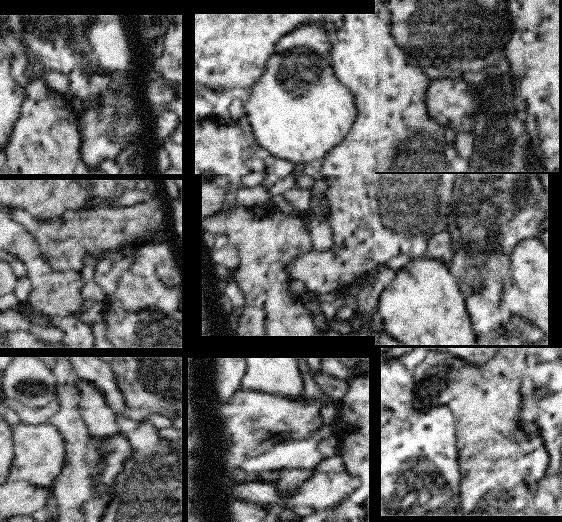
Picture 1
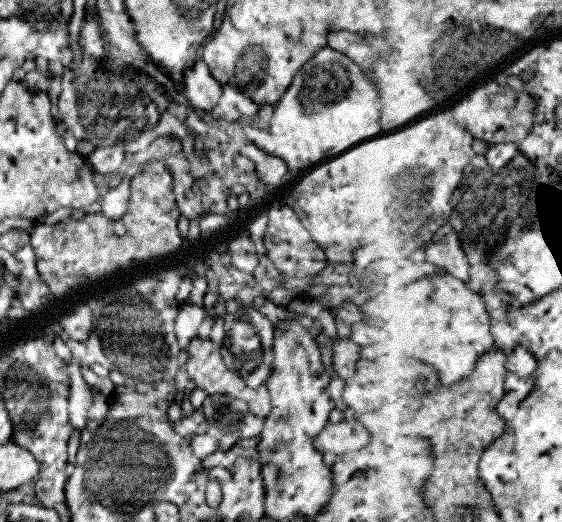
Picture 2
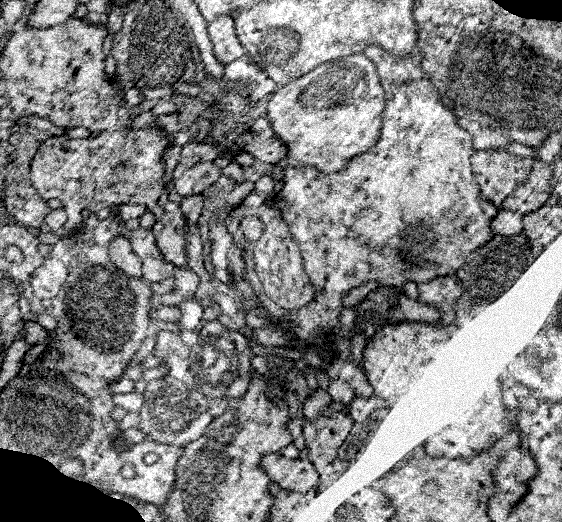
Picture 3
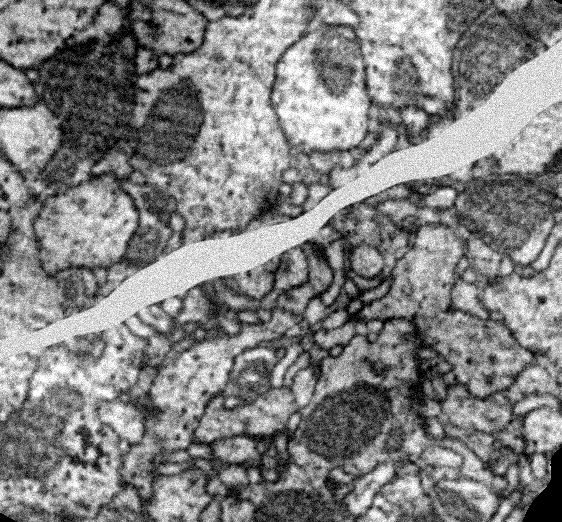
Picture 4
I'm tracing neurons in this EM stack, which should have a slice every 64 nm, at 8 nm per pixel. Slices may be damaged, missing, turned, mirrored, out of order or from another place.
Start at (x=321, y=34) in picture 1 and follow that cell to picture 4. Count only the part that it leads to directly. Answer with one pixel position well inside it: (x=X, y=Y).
(x=326, y=13)

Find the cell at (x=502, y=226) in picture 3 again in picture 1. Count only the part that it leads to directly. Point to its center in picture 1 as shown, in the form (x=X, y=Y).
(x=463, y=144)

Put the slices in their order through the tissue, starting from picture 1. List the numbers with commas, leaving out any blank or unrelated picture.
1, 4, 2, 3

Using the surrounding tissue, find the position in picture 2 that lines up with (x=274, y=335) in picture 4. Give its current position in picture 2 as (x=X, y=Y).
(x=244, y=283)

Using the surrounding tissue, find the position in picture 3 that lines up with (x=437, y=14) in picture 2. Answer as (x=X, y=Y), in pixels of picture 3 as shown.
(x=471, y=20)

